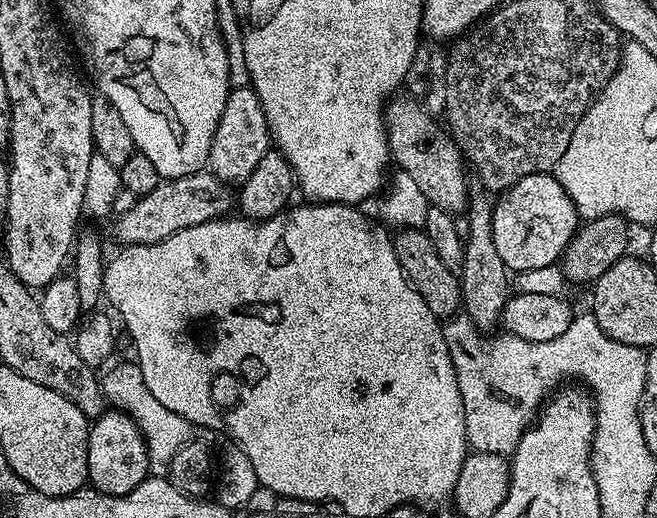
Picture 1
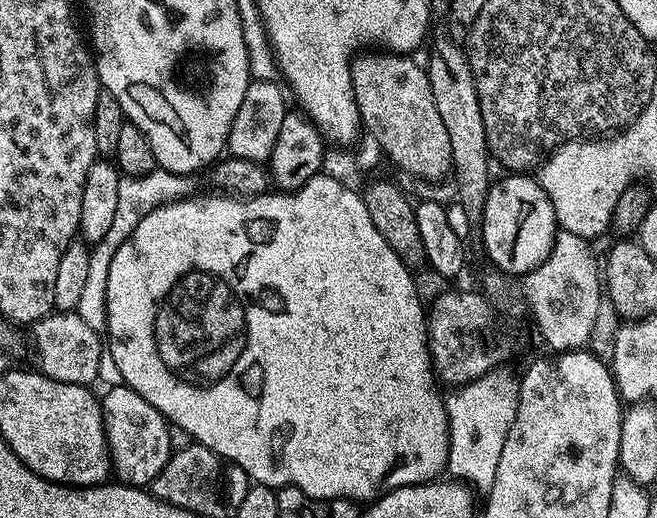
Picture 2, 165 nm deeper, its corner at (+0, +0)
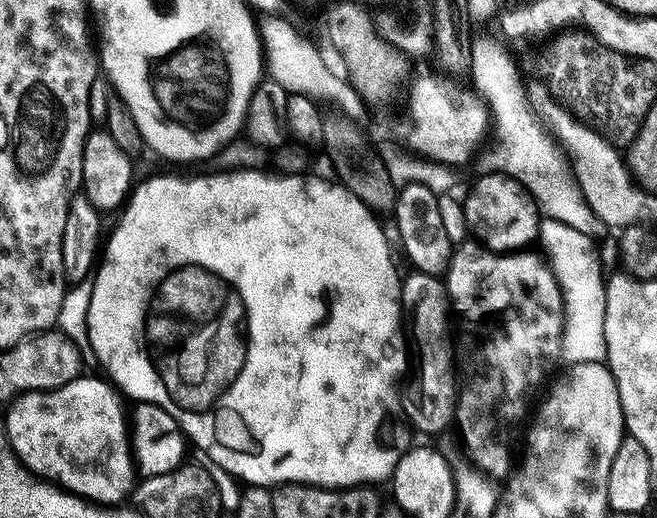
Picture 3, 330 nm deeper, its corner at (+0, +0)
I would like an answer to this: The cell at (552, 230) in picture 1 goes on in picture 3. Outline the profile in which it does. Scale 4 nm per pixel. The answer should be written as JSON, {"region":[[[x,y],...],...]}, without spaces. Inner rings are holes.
{"region":[[[503,171],[488,172],[476,180],[476,185],[462,200],[467,231],[492,252],[524,250],[540,235],[542,213],[531,193]]]}

